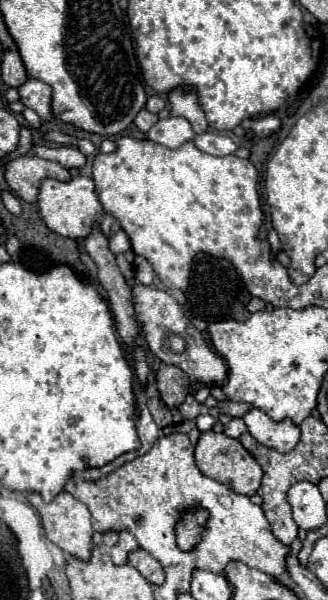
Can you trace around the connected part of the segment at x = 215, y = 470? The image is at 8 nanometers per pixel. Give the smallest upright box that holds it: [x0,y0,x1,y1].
[195,431,263,497]

